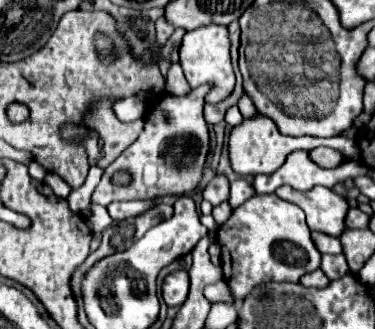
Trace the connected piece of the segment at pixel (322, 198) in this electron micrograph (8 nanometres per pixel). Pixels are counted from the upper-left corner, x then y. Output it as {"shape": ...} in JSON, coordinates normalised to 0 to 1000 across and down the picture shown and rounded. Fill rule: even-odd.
{"shape":[[[747,565],[736,596],[795,620],[811,650],[827,699],[859,705],[875,717],[907,717],[923,699],[917,657],[928,650],[928,614],[875,571],[837,571],[827,584],[795,584],[768,565]]]}

